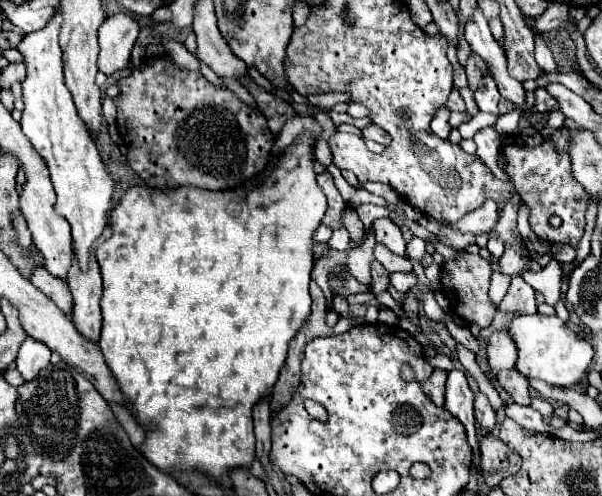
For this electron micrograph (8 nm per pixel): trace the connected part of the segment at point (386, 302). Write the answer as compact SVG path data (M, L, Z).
M385 291L376 296L379 304L391 309L398 317L405 315L405 312L401 306L399 306L389 292Z

